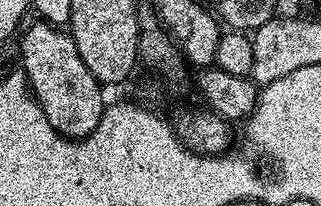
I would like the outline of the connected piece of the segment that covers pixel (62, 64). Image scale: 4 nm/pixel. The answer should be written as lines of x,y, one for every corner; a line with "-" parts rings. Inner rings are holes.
36,20
36,23
24,35
22,34
18,38
20,43
19,65
22,70
24,66
25,75
23,74
23,77
26,79
36,101
40,103
42,112
46,112
46,120
50,120
53,128
66,138
85,138
87,134
92,134
94,128
98,128
98,124
102,120
102,112
106,105
103,94
105,91
100,82
90,74
89,68
83,64
72,35
67,29
51,26
43,20

